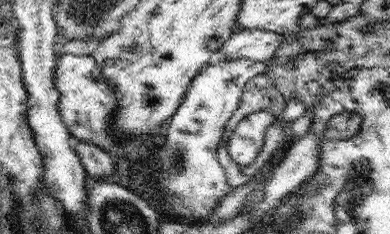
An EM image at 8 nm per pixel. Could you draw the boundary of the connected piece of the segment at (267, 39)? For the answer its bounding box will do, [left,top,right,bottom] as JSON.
[219,29,283,61]

